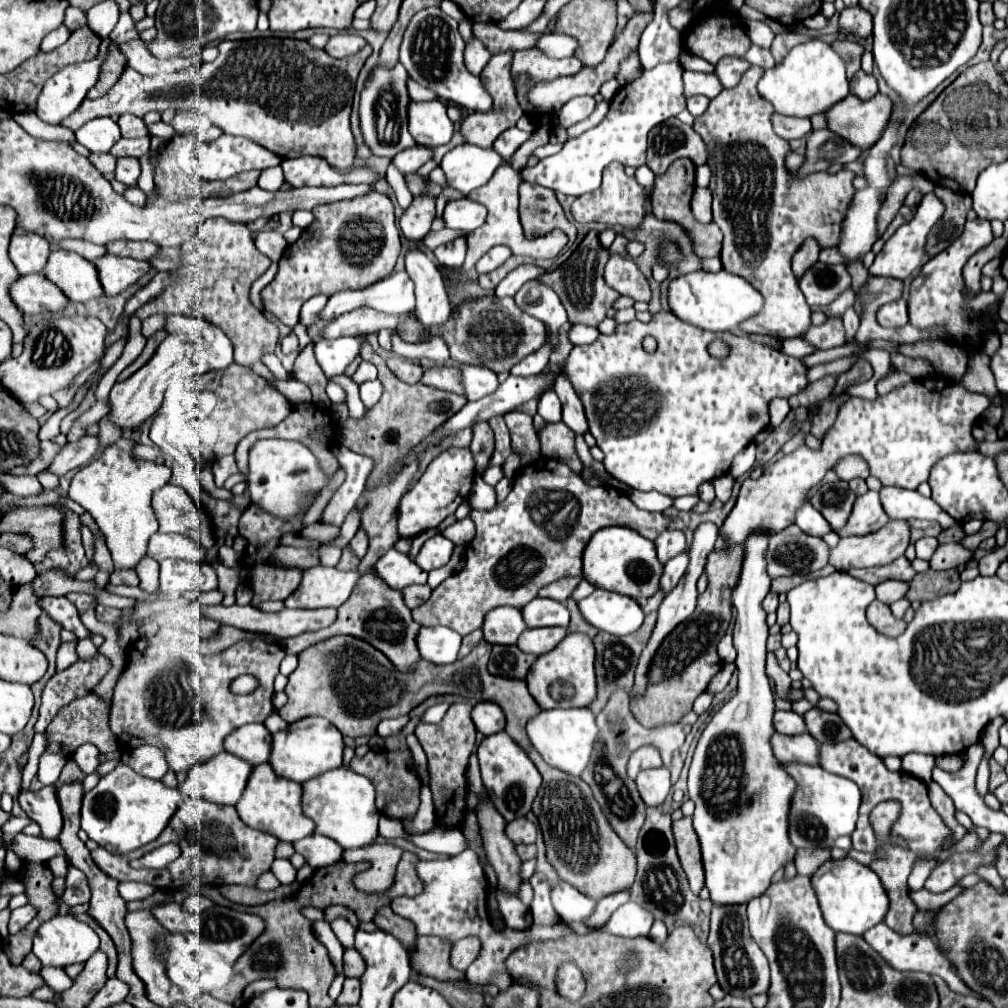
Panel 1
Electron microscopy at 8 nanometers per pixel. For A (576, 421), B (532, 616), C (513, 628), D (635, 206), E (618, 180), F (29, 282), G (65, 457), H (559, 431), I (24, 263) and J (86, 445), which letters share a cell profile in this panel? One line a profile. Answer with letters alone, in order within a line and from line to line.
A
B
C
D E
F
G J
H
I

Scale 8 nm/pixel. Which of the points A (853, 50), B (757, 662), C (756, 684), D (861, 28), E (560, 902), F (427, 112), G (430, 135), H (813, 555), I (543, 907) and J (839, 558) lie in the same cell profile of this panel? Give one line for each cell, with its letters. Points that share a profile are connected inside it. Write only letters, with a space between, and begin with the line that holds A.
A
B C
D
E
F G
H
I
J

